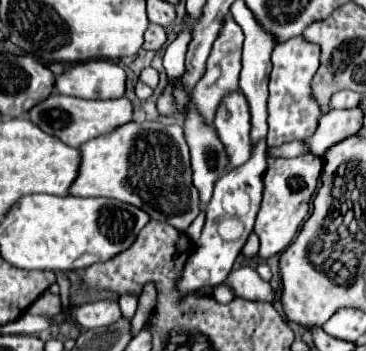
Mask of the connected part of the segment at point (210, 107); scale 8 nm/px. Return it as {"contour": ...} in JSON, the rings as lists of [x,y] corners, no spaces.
{"contour":[[[226,17],[226,23],[224,27],[220,29],[220,35],[218,39],[214,41],[214,47],[212,47],[212,53],[208,57],[208,63],[206,63],[206,73],[204,77],[196,83],[196,87],[192,89],[192,101],[196,105],[196,111],[202,115],[202,121],[204,123],[214,123],[214,111],[220,107],[222,99],[234,91],[238,91],[238,75],[240,75],[240,69],[242,69],[242,63],[240,63],[240,55],[242,55],[242,41],[244,41],[244,35],[242,35],[242,29],[234,23],[232,17]]]}

